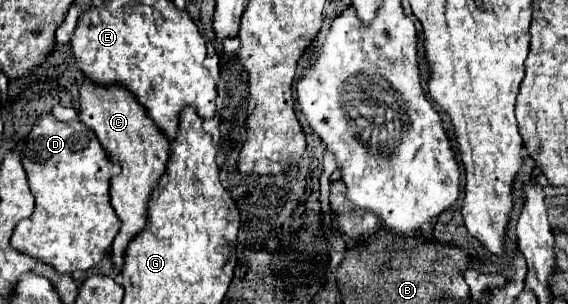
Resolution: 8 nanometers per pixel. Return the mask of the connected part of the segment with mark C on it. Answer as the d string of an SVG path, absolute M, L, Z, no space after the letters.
M84 82L80 88L80 120L96 132L108 158L118 162L122 168L122 172L114 176L110 184L110 202L122 222L122 228L112 242L110 258L120 272L124 266L126 246L148 224L148 202L168 166L170 142L166 142L166 138L154 130L154 124L150 118L146 118L146 110L142 110L142 106L138 106L134 98L126 94L126 90L98 90L98 86Z

